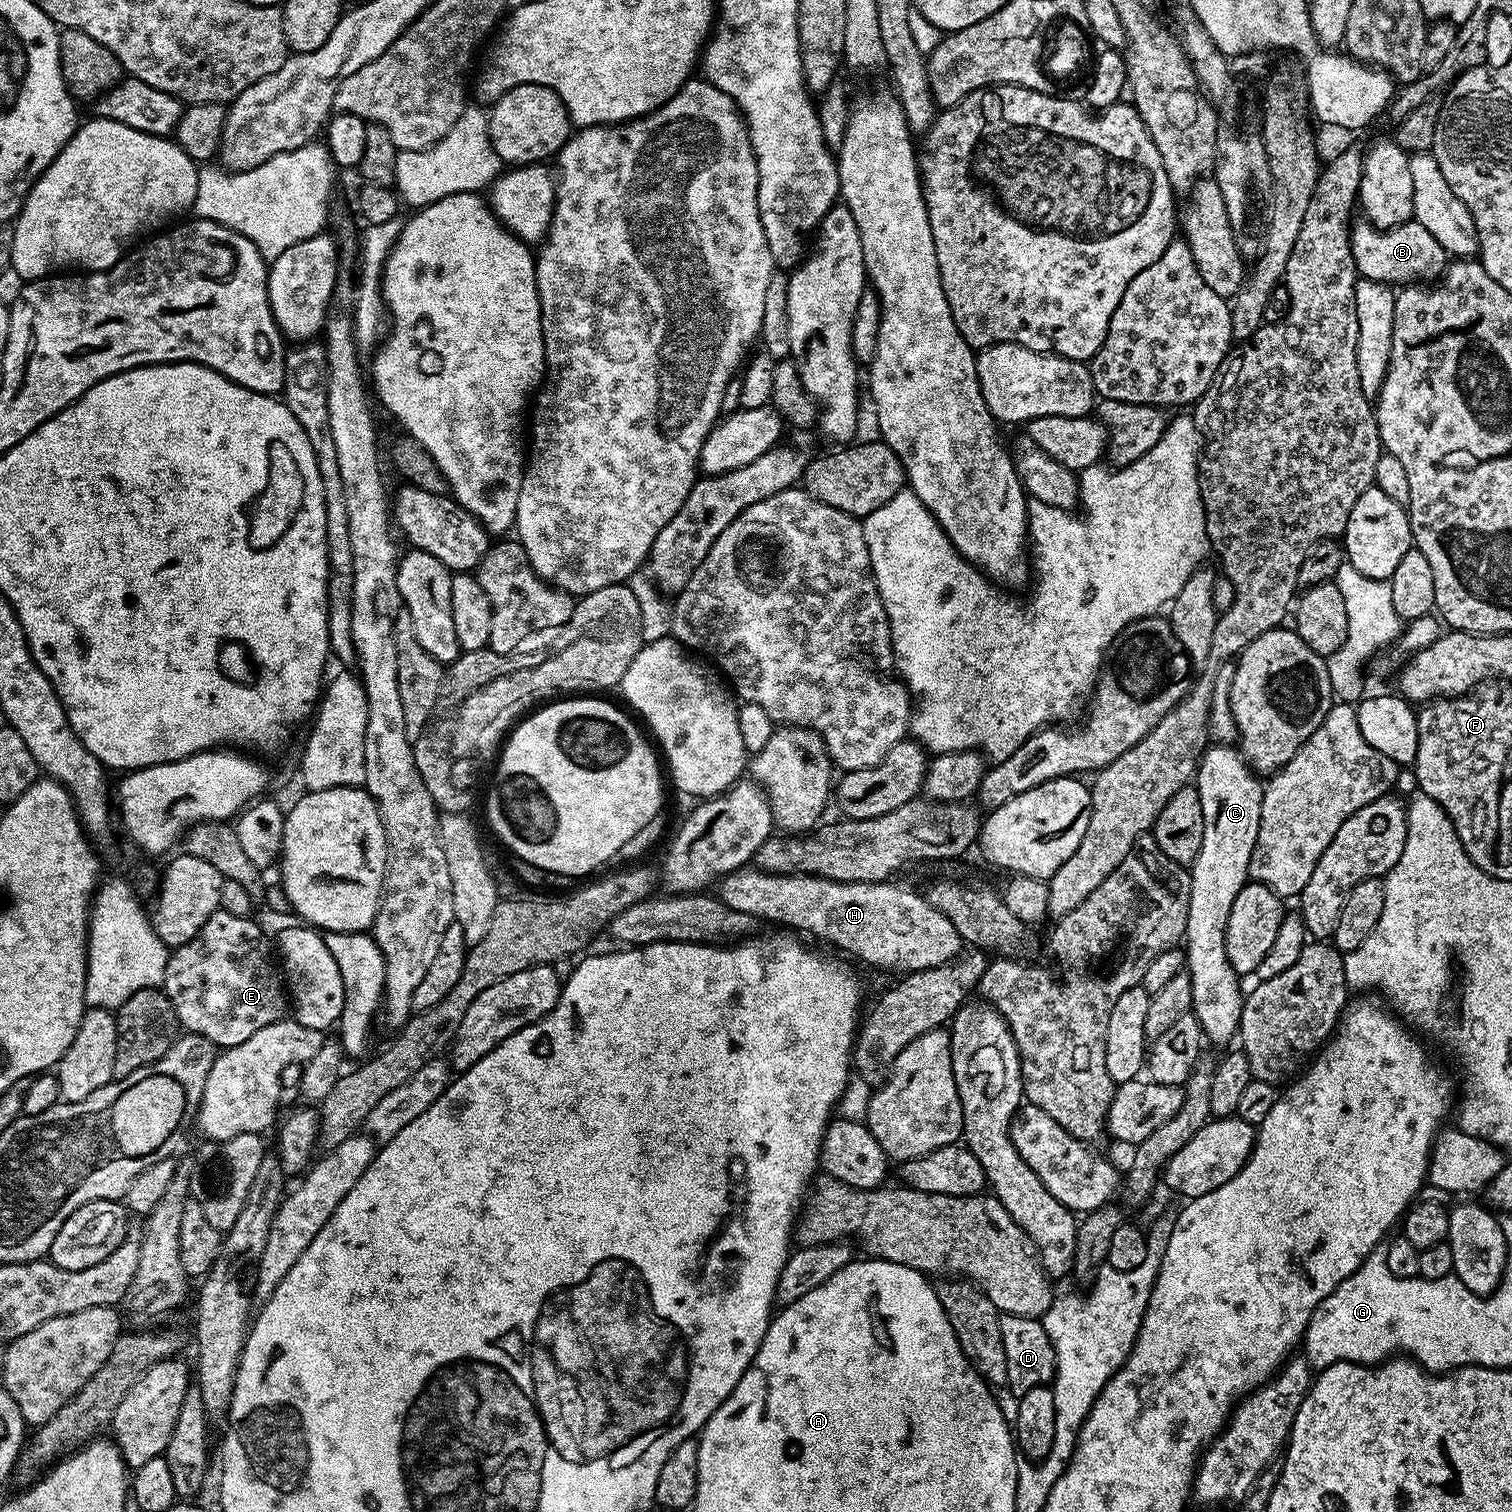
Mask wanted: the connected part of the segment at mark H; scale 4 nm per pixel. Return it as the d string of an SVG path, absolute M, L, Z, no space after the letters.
M745 866L739 868L737 872L729 872L728 875L720 877L718 881L718 898L726 905L727 908L738 910L742 914L750 914L755 916L757 921L773 920L776 924L789 924L797 933L809 932L812 936L817 936L820 940L829 940L832 944L837 944L840 948L845 948L848 952L853 952L860 960L865 960L868 964L874 964L878 968L893 968L897 974L907 974L916 971L924 971L927 968L942 966L944 963L956 959L962 952L962 941L958 930L954 928L954 922L950 922L950 918L946 918L946 914L942 914L929 902L923 895L920 896L916 892L911 892L908 888L903 888L900 884L892 884L893 882L877 882L875 884L863 884L862 882L838 882L837 880L827 880L821 876L779 876L778 874L770 874L762 872L755 866Z

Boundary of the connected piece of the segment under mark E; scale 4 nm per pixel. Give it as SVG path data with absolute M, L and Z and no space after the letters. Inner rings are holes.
M223 910L215 912L206 922L206 926L202 926L202 930L198 930L198 934L190 938L190 942L171 949L166 962L162 991L173 1004L179 1027L184 1032L210 1038L210 1042L214 1042L220 1050L246 1042L246 1038L258 1034L262 1026L270 1026L286 1016L286 988L274 963L273 949L272 952L268 949L264 932L254 921L255 919L235 916Z

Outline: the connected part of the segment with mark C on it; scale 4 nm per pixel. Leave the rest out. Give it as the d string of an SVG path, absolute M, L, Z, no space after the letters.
M1212 746L1201 755L1196 769L1194 786L1202 802L1202 850L1190 866L1188 890L1188 921L1186 922L1186 971L1192 980L1192 1012L1198 1018L1205 1037L1216 1044L1233 1043L1240 1027L1241 977L1236 975L1226 958L1226 922L1230 918L1230 906L1238 898L1238 890L1249 883L1248 867L1250 854L1254 854L1254 842L1258 842L1258 826L1262 818L1262 798L1264 784L1261 777L1248 766L1247 760L1235 747Z

